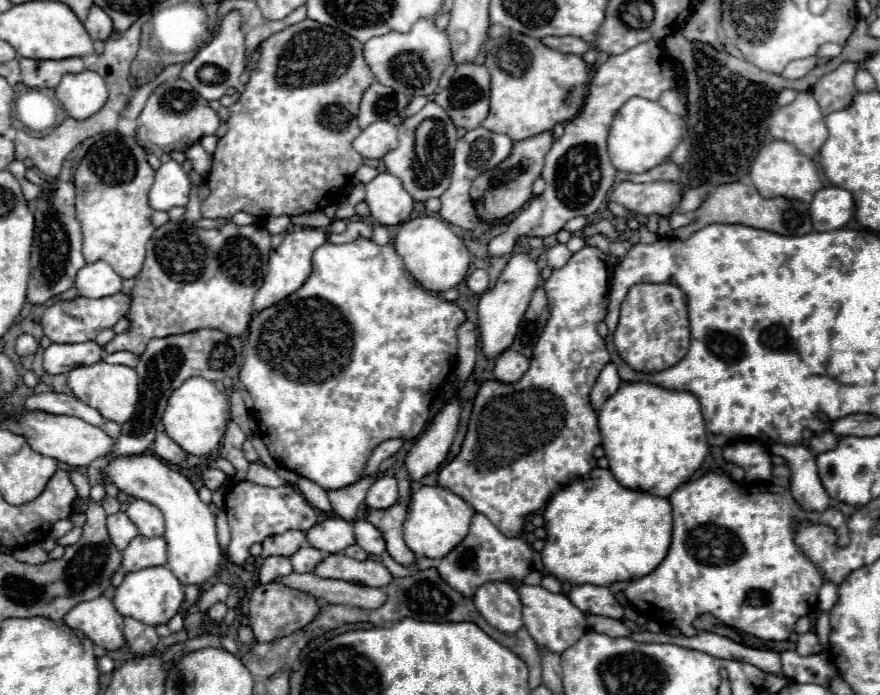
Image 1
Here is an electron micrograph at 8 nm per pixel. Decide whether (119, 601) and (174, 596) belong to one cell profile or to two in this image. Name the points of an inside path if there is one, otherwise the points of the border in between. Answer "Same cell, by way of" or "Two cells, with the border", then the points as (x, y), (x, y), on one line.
Same cell, by way of (140, 598), (157, 595), (167, 586)

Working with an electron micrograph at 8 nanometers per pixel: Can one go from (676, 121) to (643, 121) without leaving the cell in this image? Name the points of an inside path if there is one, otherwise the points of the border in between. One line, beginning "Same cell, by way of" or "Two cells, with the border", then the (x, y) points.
Same cell, by way of (669, 136)

